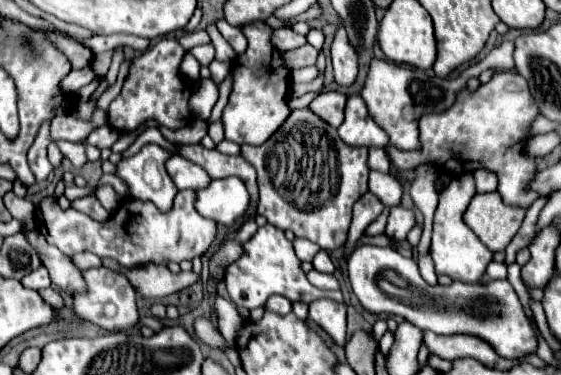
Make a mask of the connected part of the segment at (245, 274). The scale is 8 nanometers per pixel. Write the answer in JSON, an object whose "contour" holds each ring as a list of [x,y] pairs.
{"contour":[[[265,225],[259,227],[259,231],[247,241],[243,243],[243,253],[241,259],[237,259],[237,263],[231,263],[225,271],[225,285],[227,291],[231,295],[231,301],[237,307],[243,307],[247,311],[257,309],[257,307],[265,307],[267,299],[271,295],[283,295],[289,301],[303,301],[303,303],[313,303],[315,299],[333,299],[343,303],[343,295],[341,291],[323,291],[313,287],[305,273],[299,267],[299,259],[295,255],[293,243],[285,237],[285,233],[273,225]]]}

